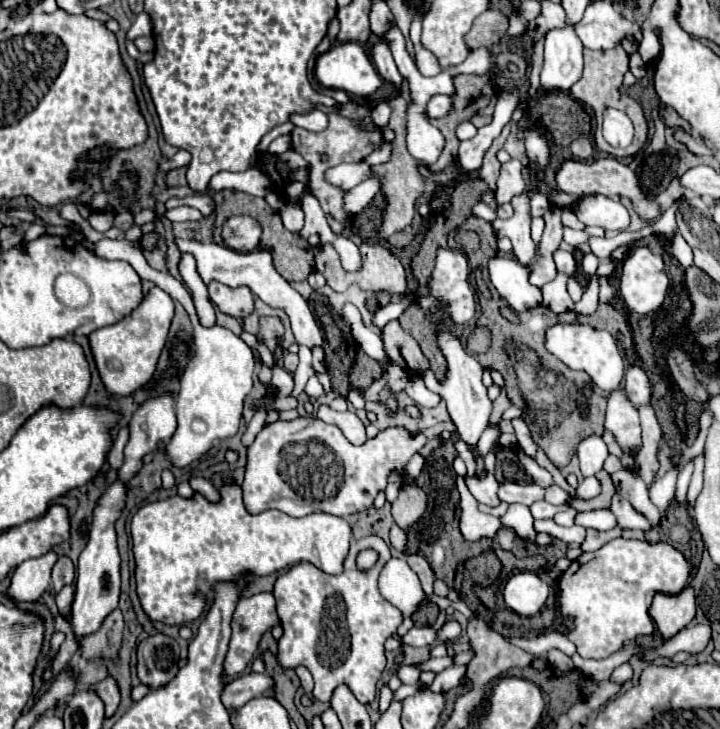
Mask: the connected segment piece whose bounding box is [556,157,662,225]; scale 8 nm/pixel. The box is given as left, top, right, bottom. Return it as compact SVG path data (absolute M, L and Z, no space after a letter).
M612 157L598 159L598 161L594 161L594 163L584 163L584 161L568 159L568 161L564 161L564 165L560 167L560 171L556 173L556 183L558 183L558 187L560 187L562 191L570 193L570 195L576 197L576 199L580 199L580 197L584 197L584 195L590 195L590 193L602 193L602 195L608 195L608 197L614 197L614 193L618 193L618 195L622 195L622 197L628 197L628 199L632 201L632 207L634 207L636 215L638 215L644 223L648 223L648 225L652 225L652 223L660 217L660 213L662 213L662 207L660 207L660 203L656 203L654 195L650 195L648 191L642 189L636 171L632 171L628 165L618 163L618 161L612 159Z

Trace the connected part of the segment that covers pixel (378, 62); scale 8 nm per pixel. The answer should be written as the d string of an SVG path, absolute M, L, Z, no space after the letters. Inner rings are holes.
M372 35L370 41L374 43L374 57L372 57L372 61L374 61L374 65L376 65L378 75L380 75L384 81L390 81L390 83L394 83L394 85L400 89L402 83L404 83L404 77L398 73L398 67L396 67L396 63L394 63L394 57L392 57L388 45L386 45L384 41L380 41L376 35Z

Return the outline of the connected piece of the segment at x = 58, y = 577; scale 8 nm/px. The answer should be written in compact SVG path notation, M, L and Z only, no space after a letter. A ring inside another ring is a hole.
M60 557L58 563L54 565L54 571L52 571L52 587L54 591L60 591L66 583L74 583L74 565L68 557Z

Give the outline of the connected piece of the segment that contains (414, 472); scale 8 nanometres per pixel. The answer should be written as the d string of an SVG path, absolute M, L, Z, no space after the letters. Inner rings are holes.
M416 453L407 463L406 470L412 479L417 479L424 466L424 458Z

